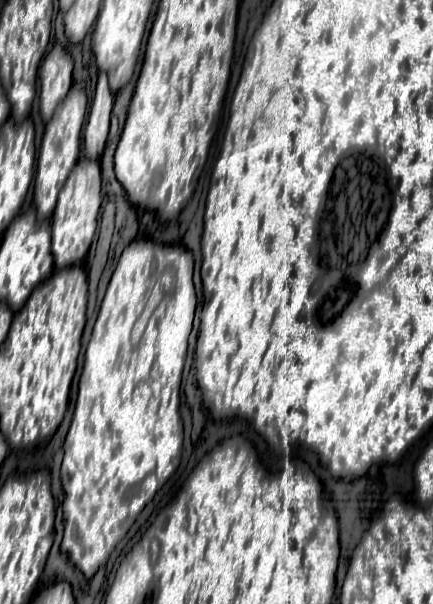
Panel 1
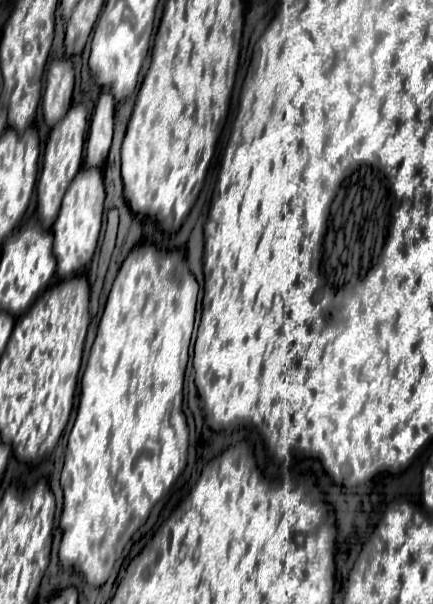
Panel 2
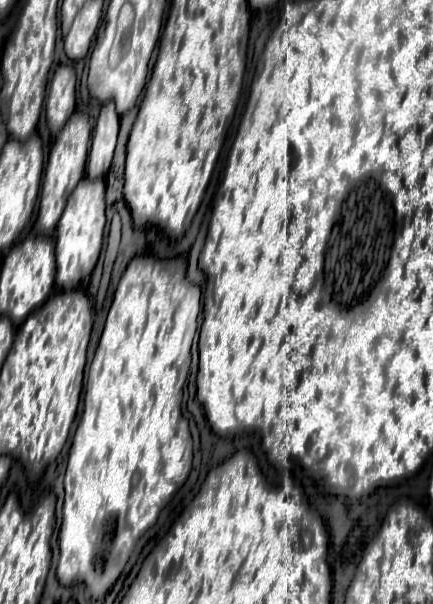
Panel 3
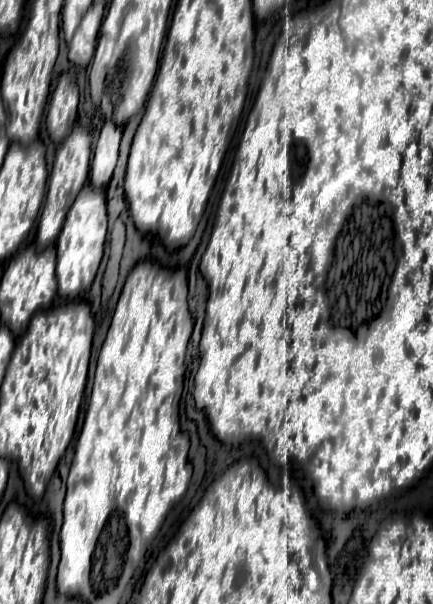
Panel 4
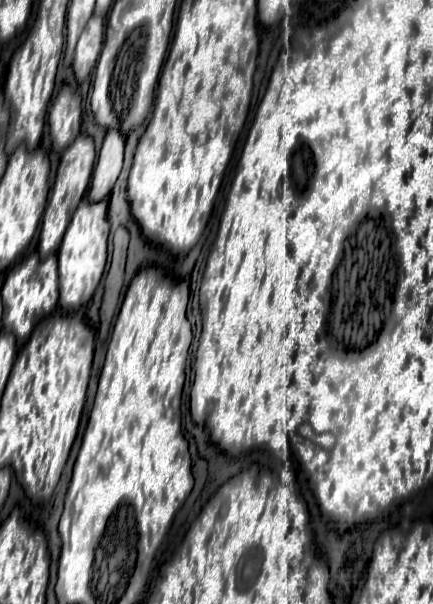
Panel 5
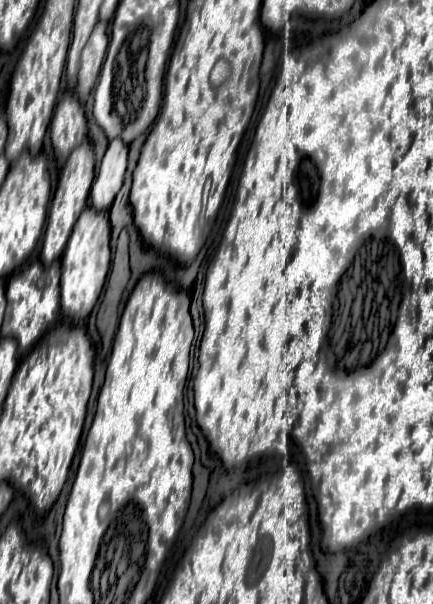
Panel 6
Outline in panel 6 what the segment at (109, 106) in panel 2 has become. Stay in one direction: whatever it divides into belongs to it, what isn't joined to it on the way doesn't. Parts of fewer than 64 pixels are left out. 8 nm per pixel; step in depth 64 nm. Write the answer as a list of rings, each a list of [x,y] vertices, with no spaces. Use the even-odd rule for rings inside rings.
[[[110,140],[90,190],[90,204],[94,208],[108,210],[112,206],[114,196],[122,186],[122,178],[126,172],[126,158],[128,158],[128,146],[122,144],[122,140]]]

